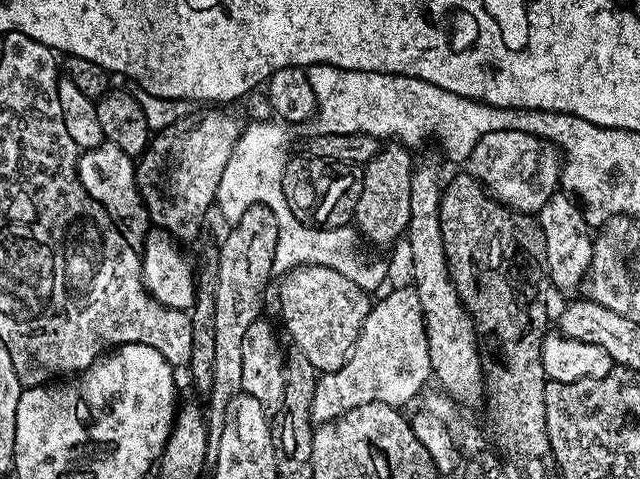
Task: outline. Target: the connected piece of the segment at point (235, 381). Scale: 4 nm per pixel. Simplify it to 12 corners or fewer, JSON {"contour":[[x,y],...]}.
{"contour":[[262,204],[220,245],[209,462],[242,391],[243,338],[262,315],[277,223]]}

